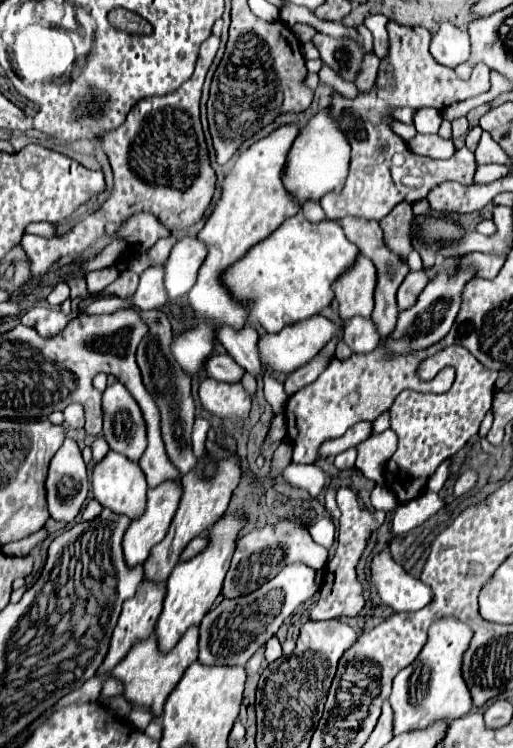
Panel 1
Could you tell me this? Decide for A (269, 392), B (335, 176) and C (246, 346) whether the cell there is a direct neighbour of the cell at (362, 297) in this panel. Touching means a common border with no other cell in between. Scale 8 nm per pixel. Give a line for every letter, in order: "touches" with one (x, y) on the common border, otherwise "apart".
A: apart
B: apart
C: apart

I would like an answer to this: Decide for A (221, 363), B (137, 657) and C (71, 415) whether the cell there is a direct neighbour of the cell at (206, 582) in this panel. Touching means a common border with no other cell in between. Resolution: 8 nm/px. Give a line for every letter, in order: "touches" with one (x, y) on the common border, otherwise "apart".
A: apart
B: touches (178, 640)
C: apart

